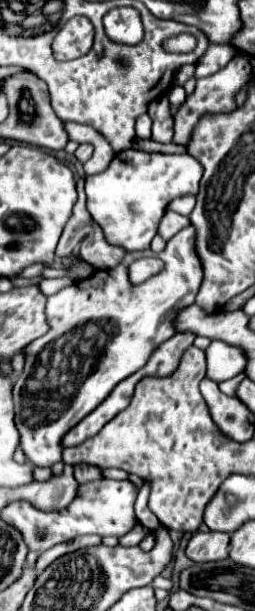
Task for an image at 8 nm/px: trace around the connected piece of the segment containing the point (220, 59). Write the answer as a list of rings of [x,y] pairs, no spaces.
[[[210,44],[208,52],[196,64],[196,78],[216,74],[218,70],[222,70],[230,62],[232,56],[234,56],[234,50],[230,46],[226,46],[226,44]]]

